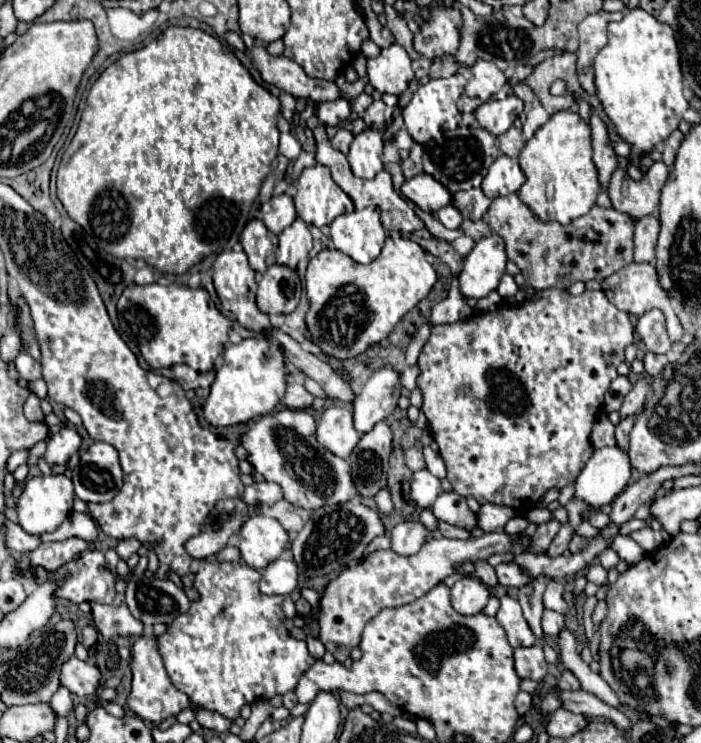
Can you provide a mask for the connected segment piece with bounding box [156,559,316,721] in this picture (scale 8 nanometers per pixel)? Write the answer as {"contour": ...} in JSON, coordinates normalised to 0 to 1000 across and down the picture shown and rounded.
{"contour":[[[288,752],[288,755],[285,755],[285,766],[282,766],[282,771],[280,771],[280,777],[277,777],[277,793],[282,795],[285,803],[271,812],[271,820],[268,820],[262,828],[257,828],[257,830],[251,830],[245,838],[240,838],[237,852],[223,860],[223,863],[225,863],[228,882],[231,882],[231,887],[234,887],[234,898],[237,898],[240,908],[243,908],[245,919],[251,922],[251,927],[257,927],[260,933],[268,935],[271,949],[274,949],[277,954],[308,957],[308,960],[314,960],[317,965],[334,970],[334,968],[342,962],[342,952],[345,952],[345,949],[357,949],[357,946],[362,946],[365,941],[388,941],[391,935],[405,935],[405,933],[422,927],[425,914],[448,895],[451,887],[439,879],[437,863],[419,860],[419,857],[408,849],[408,844],[405,844],[405,838],[402,838],[402,836],[405,836],[405,822],[402,822],[402,809],[405,809],[405,803],[402,803],[402,801],[377,801],[377,798],[371,795],[371,790],[368,790],[368,787],[371,787],[371,779],[374,779],[371,769],[354,763],[348,755],[325,758],[325,755],[294,755],[294,752]]]}

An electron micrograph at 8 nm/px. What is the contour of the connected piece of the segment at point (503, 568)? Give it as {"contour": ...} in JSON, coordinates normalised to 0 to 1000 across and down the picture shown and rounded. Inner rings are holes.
{"contour":[[[713,758],[708,763],[708,774],[710,774],[713,787],[719,787],[719,790],[748,790],[762,782],[753,771],[748,771],[748,766],[742,766],[739,760],[730,760],[730,758]]]}

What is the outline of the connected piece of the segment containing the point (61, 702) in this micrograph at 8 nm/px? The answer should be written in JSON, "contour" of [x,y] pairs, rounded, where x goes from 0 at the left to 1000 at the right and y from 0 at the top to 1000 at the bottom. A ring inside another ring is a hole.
{"contour":[[[86,925],[86,927],[77,933],[77,938],[74,938],[71,949],[74,949],[74,954],[77,954],[77,960],[80,960],[83,965],[97,962],[97,960],[103,957],[103,952],[106,952],[103,933],[100,933],[94,925]]]}

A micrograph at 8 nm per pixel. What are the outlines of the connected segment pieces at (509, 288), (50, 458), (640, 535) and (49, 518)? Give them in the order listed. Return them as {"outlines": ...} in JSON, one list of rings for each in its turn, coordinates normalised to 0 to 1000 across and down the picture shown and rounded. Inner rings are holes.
{"outlines":[[[[719,367],[719,370],[716,370],[716,376],[713,376],[713,384],[710,384],[710,389],[708,389],[708,392],[713,394],[713,400],[730,400],[730,397],[736,397],[739,384],[736,384],[736,378],[733,378],[733,373],[730,373],[730,370]]],[[[88,575],[83,583],[68,588],[68,604],[63,610],[63,618],[71,629],[77,626],[94,626],[97,615],[114,604],[114,585],[106,577]]],[[[919,709],[919,712],[913,712],[913,715],[904,715],[904,717],[902,717],[902,725],[904,725],[919,742],[933,744],[933,742],[944,739],[944,736],[956,728],[956,720],[953,720],[947,712],[933,715],[933,712],[927,712],[927,709]]],[[[71,639],[71,642],[43,642],[34,650],[34,661],[23,674],[23,696],[26,696],[26,707],[46,720],[60,720],[68,717],[74,712],[80,712],[80,707],[86,707],[86,701],[91,701],[91,696],[97,696],[100,685],[103,685],[103,674],[106,674],[106,655],[103,647],[94,639]]]]}

